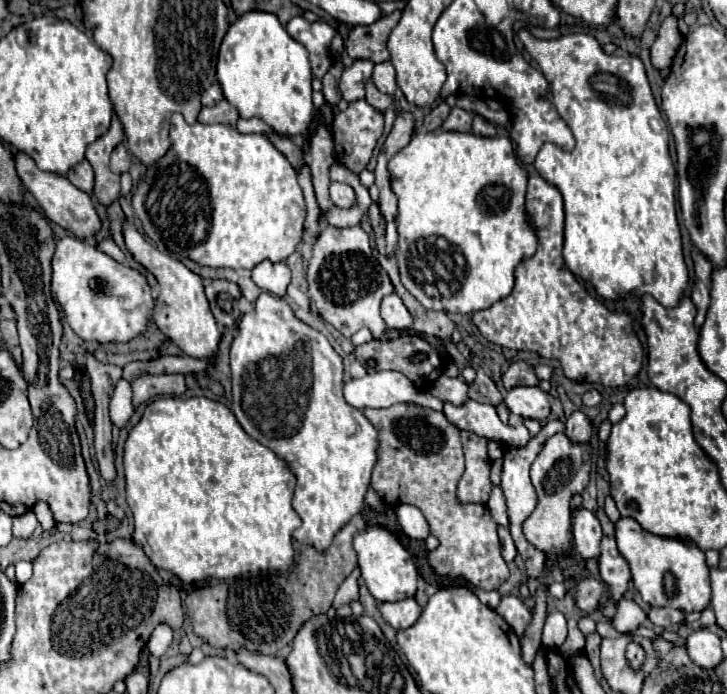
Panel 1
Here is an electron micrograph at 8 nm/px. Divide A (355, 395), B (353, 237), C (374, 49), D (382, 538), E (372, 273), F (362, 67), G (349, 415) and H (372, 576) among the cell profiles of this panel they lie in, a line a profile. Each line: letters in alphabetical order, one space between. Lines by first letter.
A
B E
C
D H
F
G

